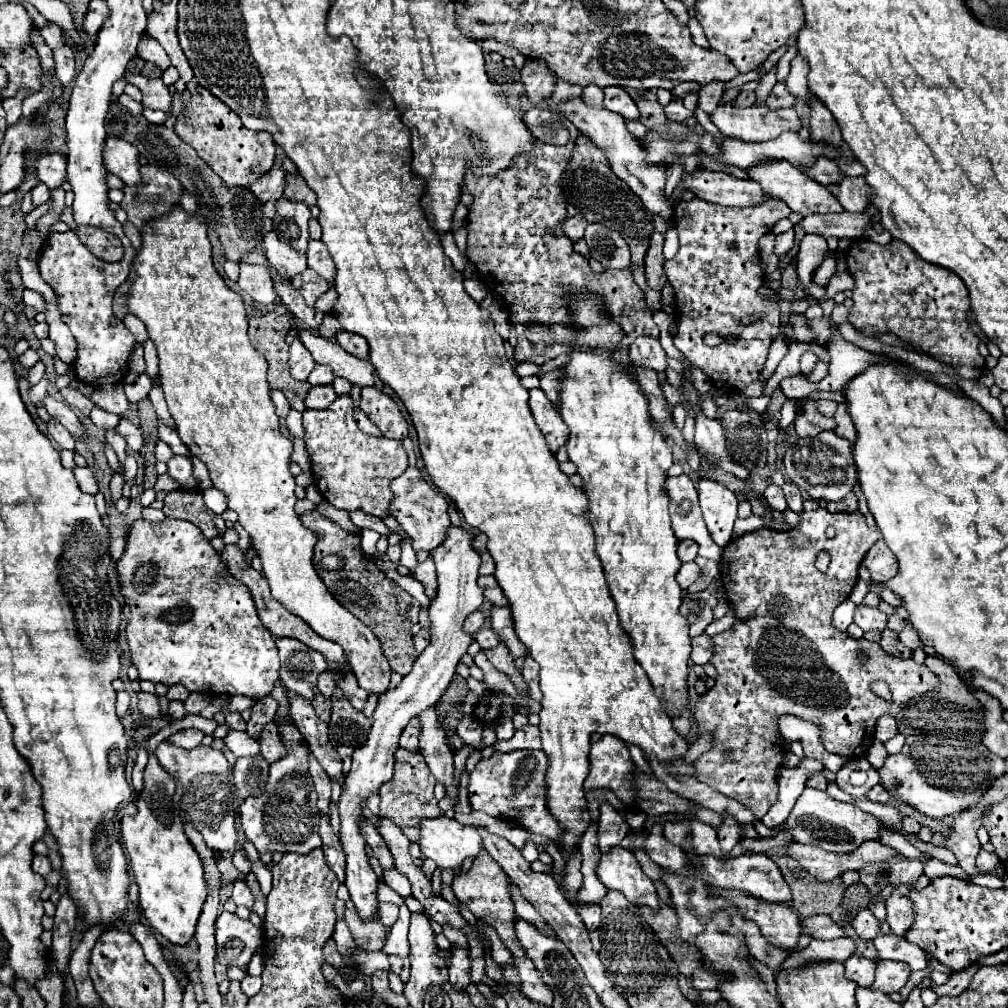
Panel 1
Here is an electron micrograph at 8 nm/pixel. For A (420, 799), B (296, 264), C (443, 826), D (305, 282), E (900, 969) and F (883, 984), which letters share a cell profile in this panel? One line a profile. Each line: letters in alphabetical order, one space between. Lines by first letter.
A
B
C
D
E F

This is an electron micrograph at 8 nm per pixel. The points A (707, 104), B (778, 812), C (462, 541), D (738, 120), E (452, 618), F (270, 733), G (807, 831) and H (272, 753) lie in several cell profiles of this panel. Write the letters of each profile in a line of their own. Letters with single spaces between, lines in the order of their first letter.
A
B
C E
D
F H
G

